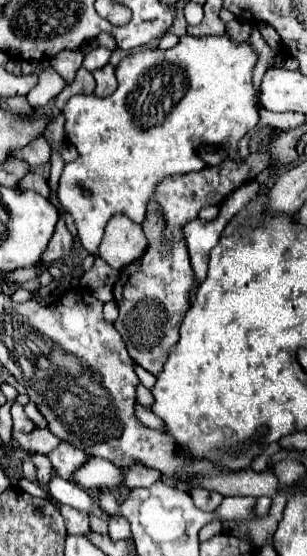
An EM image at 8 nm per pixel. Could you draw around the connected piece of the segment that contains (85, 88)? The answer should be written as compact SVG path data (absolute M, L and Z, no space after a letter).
M80 68L78 74L76 74L76 78L74 78L74 82L68 84L68 86L54 98L54 104L56 104L58 110L62 110L62 108L66 106L66 102L68 102L70 96L74 96L74 94L92 94L92 92L94 92L94 76L92 76L92 72L88 72L86 68Z

